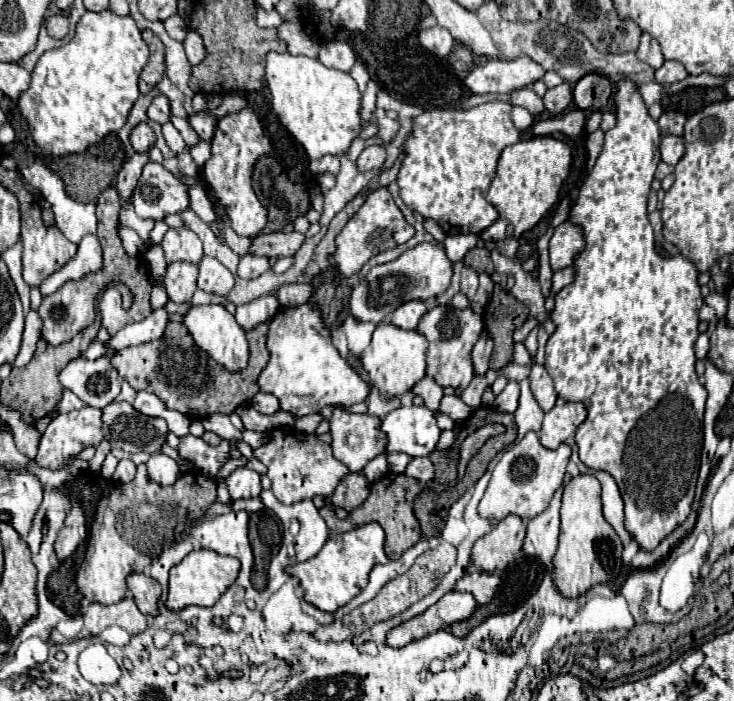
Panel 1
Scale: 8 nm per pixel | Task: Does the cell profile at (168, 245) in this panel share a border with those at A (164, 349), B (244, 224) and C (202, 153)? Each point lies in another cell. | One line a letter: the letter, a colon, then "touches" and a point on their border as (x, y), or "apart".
A: apart
B: apart
C: apart

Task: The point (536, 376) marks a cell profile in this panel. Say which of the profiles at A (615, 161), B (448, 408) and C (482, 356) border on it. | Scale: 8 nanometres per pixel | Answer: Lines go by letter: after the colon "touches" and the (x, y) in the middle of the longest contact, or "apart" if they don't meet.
A: touches (552, 380)
B: apart
C: apart

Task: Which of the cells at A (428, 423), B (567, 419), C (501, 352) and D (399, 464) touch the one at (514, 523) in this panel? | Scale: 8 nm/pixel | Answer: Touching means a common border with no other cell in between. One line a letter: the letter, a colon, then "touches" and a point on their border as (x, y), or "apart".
A: apart
B: apart
C: apart
D: apart

